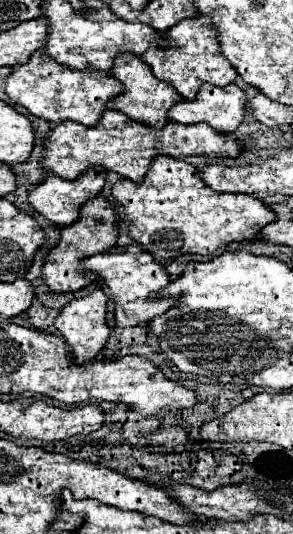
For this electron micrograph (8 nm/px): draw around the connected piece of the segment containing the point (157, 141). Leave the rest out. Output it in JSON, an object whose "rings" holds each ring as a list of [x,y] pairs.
{"rings":[[[105,110],[101,120],[87,128],[79,122],[65,120],[53,126],[47,132],[45,144],[43,144],[43,156],[41,166],[49,172],[53,172],[59,178],[75,180],[79,174],[83,174],[91,166],[101,166],[105,170],[117,172],[133,182],[141,182],[151,166],[151,158],[155,156],[173,156],[183,158],[191,154],[203,154],[203,156],[237,156],[241,152],[241,146],[227,134],[221,134],[213,130],[209,124],[179,124],[179,122],[167,122],[163,128],[149,128],[141,122],[131,120],[127,114],[119,110]]]}

